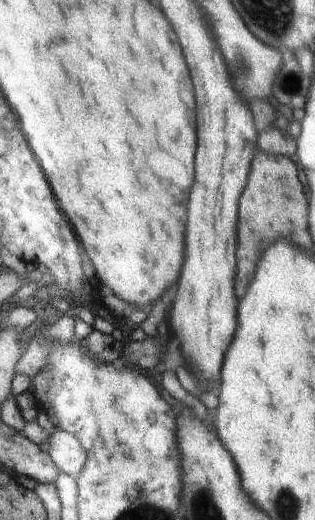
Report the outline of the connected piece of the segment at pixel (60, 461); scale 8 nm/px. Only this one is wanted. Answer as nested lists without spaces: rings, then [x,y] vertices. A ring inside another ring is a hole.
[[[57,431],[50,437],[50,454],[57,461],[57,465],[67,471],[69,475],[79,478],[85,471],[88,464],[88,451],[85,451],[83,443],[79,441],[77,435]]]

